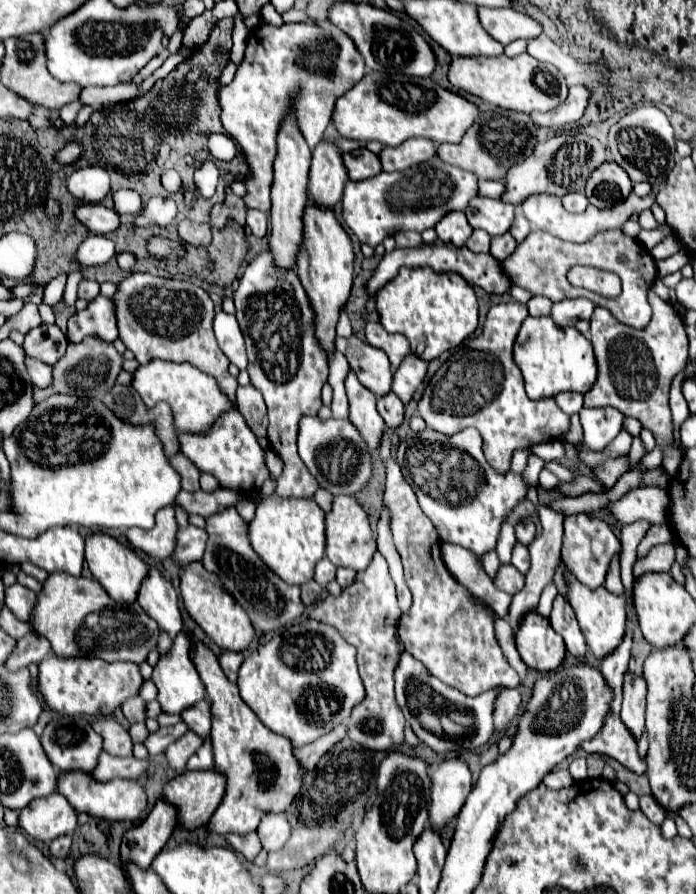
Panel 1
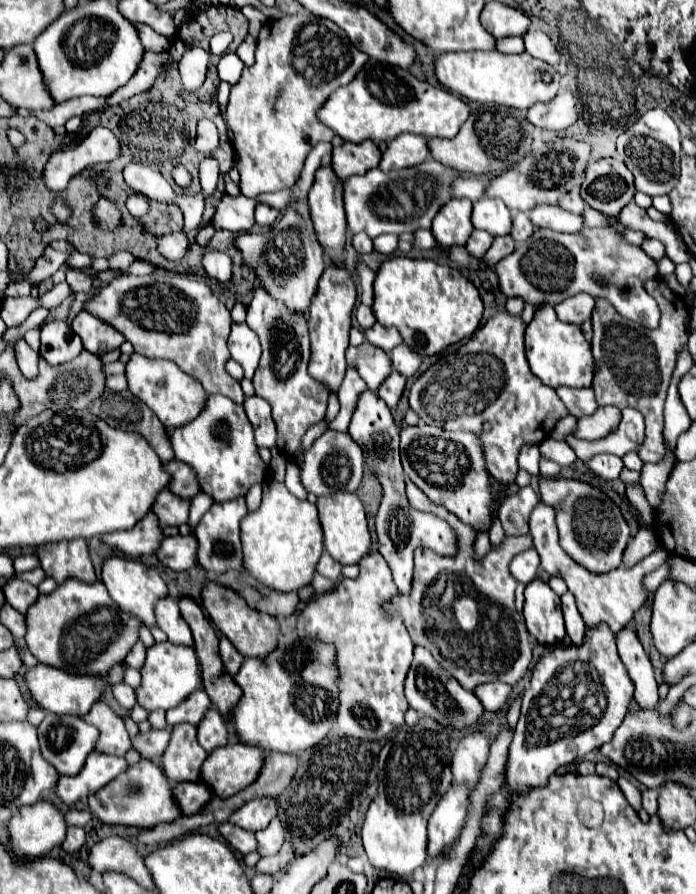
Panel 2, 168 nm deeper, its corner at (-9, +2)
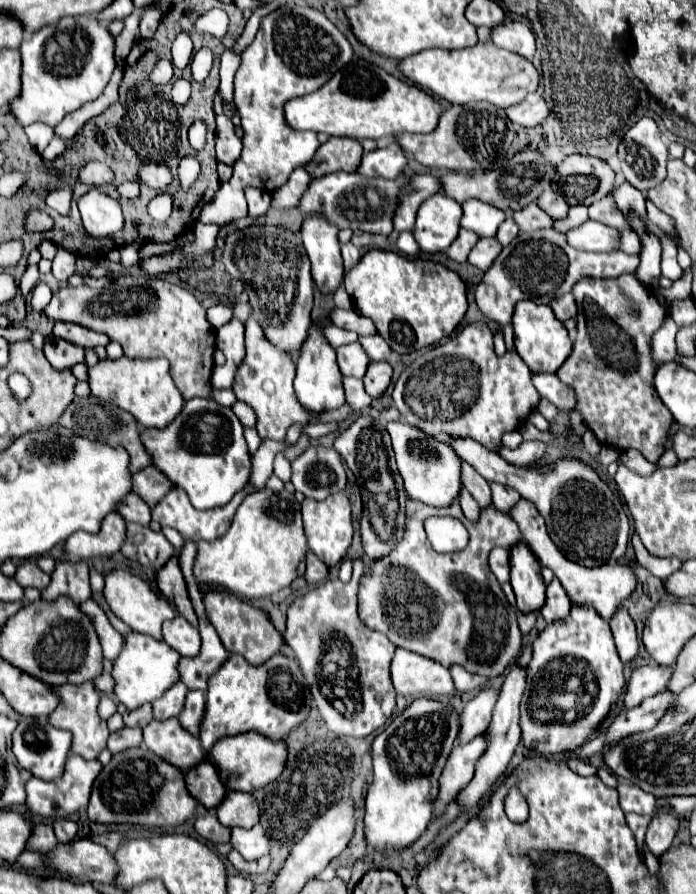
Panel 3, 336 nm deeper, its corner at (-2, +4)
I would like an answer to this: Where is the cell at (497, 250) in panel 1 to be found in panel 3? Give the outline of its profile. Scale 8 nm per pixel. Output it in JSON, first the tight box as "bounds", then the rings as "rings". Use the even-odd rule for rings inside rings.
{"bounds":[468,238,502,270],"rings":[[[480,238],[472,252],[468,254],[468,262],[480,270],[488,270],[496,256],[500,254],[502,246],[496,242],[496,238]]]}

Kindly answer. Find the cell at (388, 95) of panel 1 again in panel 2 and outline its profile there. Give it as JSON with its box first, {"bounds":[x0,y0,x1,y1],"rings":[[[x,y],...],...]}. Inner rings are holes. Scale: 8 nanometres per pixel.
{"bounds":[319,60,471,142],"rings":[[[369,60],[355,80],[331,94],[331,100],[319,110],[319,120],[327,124],[335,134],[349,142],[375,140],[391,142],[403,132],[423,134],[429,138],[453,138],[463,120],[471,116],[471,108],[455,94],[431,86],[409,70]]]}

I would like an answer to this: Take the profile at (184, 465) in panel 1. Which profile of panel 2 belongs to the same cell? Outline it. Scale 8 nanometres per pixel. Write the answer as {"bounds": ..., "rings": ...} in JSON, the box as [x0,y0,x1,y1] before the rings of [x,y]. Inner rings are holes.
{"bounds":[165,460,201,498],"rings":[[[171,460],[171,462],[165,464],[165,468],[167,468],[167,472],[171,472],[171,476],[173,476],[169,488],[171,488],[175,494],[179,494],[179,496],[183,496],[183,498],[193,498],[193,496],[197,496],[197,494],[201,492],[199,480],[197,480],[197,476],[195,476],[195,470],[193,470],[189,464],[185,464],[185,462],[181,462],[181,460]]]}

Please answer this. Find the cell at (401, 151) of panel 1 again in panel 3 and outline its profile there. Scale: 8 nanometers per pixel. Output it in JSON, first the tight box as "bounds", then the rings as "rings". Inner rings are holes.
{"bounds":[356,144,408,178],"rings":[[[390,144],[388,148],[382,150],[372,150],[368,154],[362,156],[360,166],[356,168],[358,174],[368,176],[368,178],[398,178],[404,172],[404,166],[408,164],[404,150],[400,150],[400,146]]]}

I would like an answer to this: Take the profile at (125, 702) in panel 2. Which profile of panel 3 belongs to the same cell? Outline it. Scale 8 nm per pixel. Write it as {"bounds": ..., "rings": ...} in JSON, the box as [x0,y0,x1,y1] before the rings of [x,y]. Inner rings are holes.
{"bounds":[92,672,112,694],"rings":[[[102,672],[100,676],[96,676],[96,678],[92,680],[92,684],[96,686],[96,690],[98,690],[98,692],[104,692],[104,694],[112,694],[112,676],[110,676],[110,674]]]}

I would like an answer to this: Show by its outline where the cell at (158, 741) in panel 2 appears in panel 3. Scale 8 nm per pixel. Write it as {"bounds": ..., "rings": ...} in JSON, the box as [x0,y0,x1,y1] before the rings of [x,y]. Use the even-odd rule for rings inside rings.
{"bounds":[106,728,142,754],"rings":[[[122,728],[122,730],[110,734],[106,748],[108,748],[112,754],[116,754],[116,752],[120,752],[120,750],[128,750],[128,748],[134,748],[134,746],[140,746],[140,744],[142,744],[142,730]]]}

